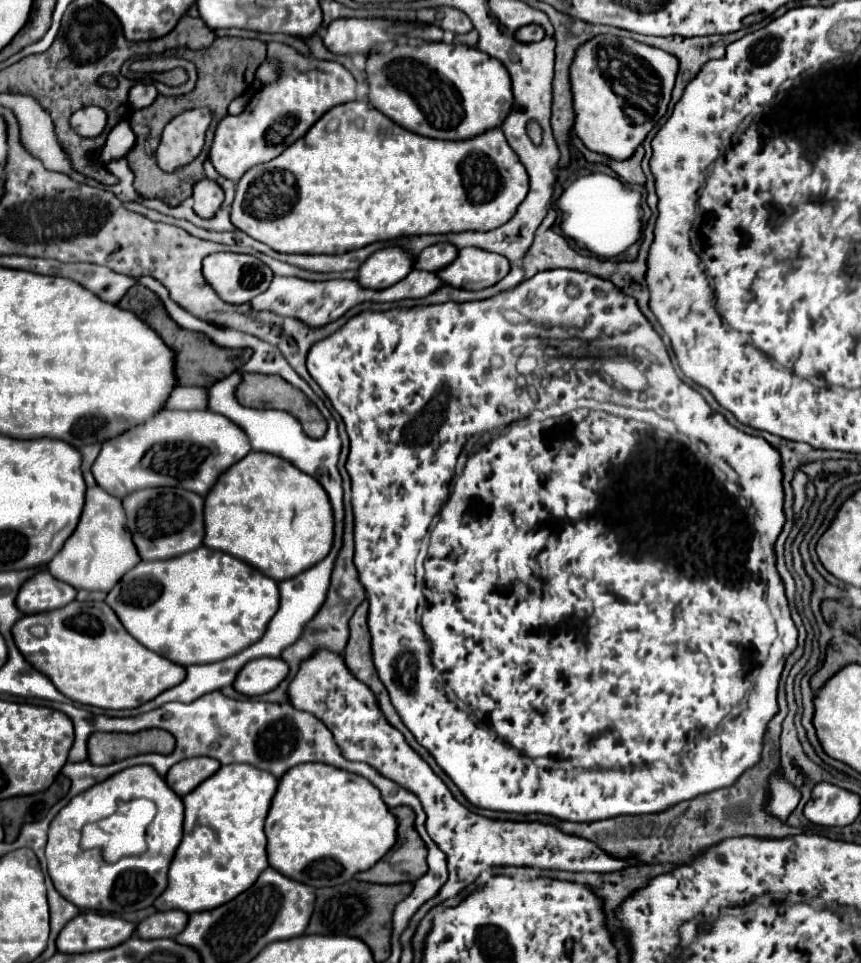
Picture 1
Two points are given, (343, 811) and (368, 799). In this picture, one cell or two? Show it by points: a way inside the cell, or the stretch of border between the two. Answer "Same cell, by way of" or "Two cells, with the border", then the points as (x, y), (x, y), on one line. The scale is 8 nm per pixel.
Same cell, by way of (354, 801)

